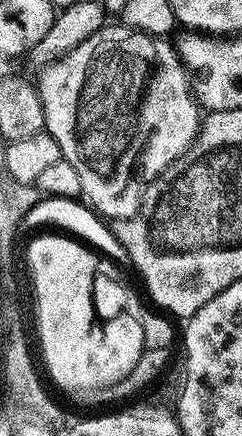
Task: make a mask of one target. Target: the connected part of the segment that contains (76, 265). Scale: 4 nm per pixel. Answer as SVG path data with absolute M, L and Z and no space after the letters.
M43 232L32 238L35 239L27 246L27 261L25 262L25 266L27 270L35 270L36 285L39 289L40 325L43 331L44 346L47 350L47 361L50 362L50 367L45 371L46 377L48 379L51 377L58 385L58 389L64 391L68 387L100 386L100 383L111 382L115 378L121 381L125 376L129 376L129 372L133 372L137 360L143 355L145 349L143 337L141 336L141 324L139 322L128 321L128 318L125 317L115 319L106 328L100 328L99 326L95 326L95 322L91 322L91 276L94 268L92 251L74 237L64 236L59 232Z

